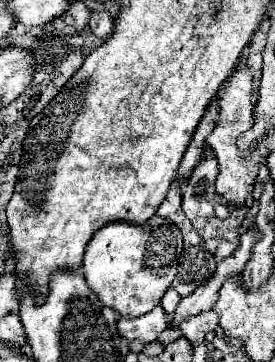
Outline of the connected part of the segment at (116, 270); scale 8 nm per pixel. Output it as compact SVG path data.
M151 216L145 224L111 222L99 228L89 240L83 256L81 272L89 288L99 300L119 312L119 316L135 318L153 310L161 302L165 290L175 278L175 262L183 252L181 230L163 216Z

